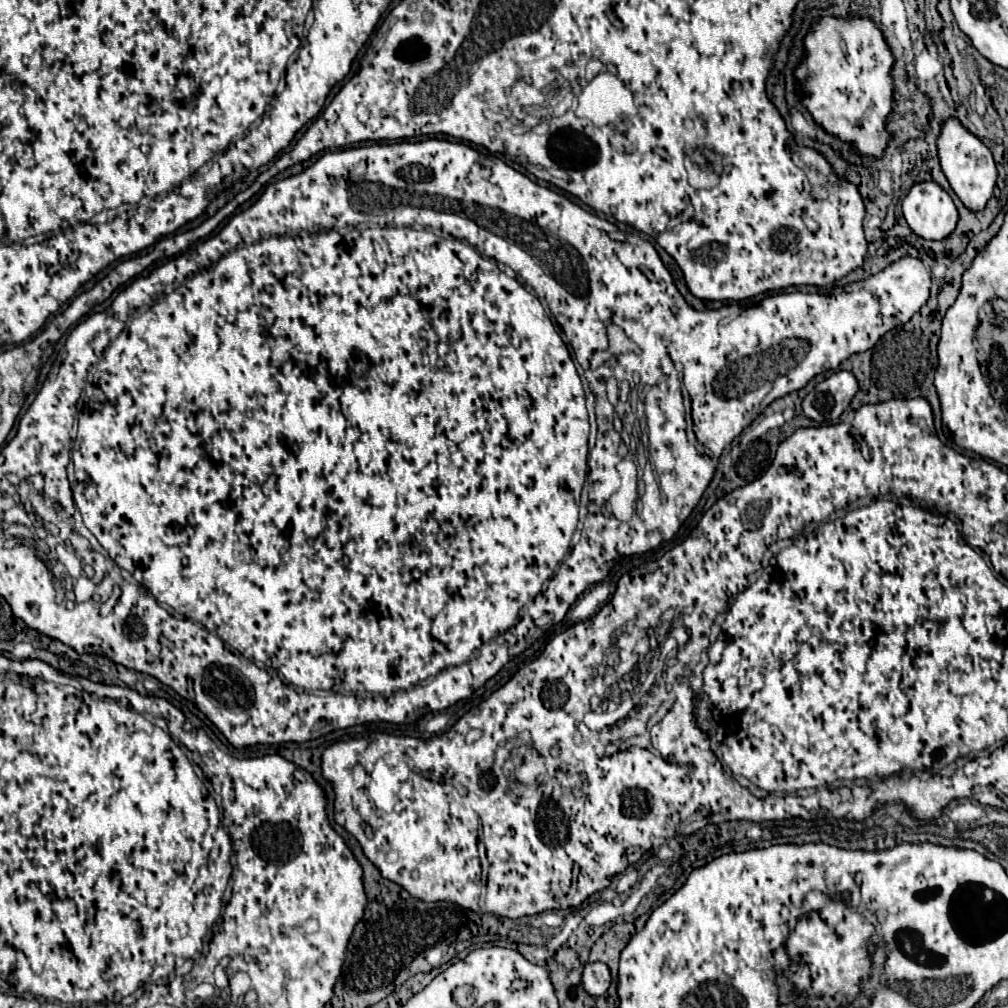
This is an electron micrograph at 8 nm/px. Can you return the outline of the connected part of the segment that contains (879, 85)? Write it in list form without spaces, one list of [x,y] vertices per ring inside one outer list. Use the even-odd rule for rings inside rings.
[[[834,16],[822,18],[808,34],[806,34],[806,52],[808,56],[796,70],[796,80],[800,82],[800,90],[806,94],[804,104],[814,116],[816,124],[820,124],[826,132],[840,136],[846,142],[856,146],[858,154],[882,158],[884,146],[888,144],[886,118],[892,110],[892,78],[890,70],[894,64],[894,56],[886,46],[882,32],[870,18],[860,20],[834,20]]]

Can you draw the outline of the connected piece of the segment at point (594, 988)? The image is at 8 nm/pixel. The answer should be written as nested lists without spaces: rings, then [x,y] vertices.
[[[588,962],[582,972],[582,986],[590,996],[602,996],[610,986],[610,970],[604,962]]]

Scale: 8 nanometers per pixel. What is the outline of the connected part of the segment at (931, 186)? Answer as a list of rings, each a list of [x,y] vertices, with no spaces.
[[[932,180],[914,184],[902,202],[902,210],[910,228],[928,240],[946,238],[958,222],[954,200]]]

